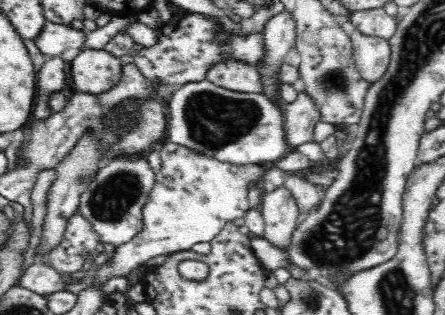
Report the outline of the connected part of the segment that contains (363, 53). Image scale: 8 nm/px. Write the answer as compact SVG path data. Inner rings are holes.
M350 21L344 23L342 29L352 39L359 75L371 85L377 83L388 72L392 56L389 41L362 36Z

